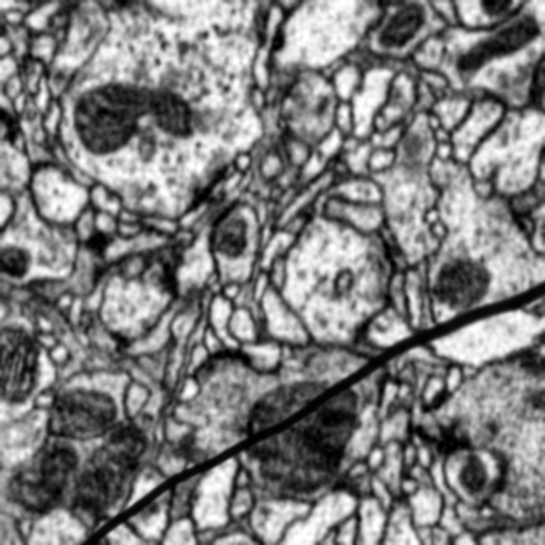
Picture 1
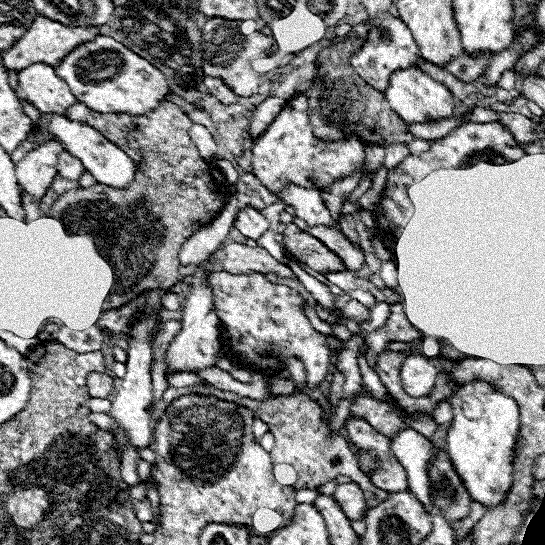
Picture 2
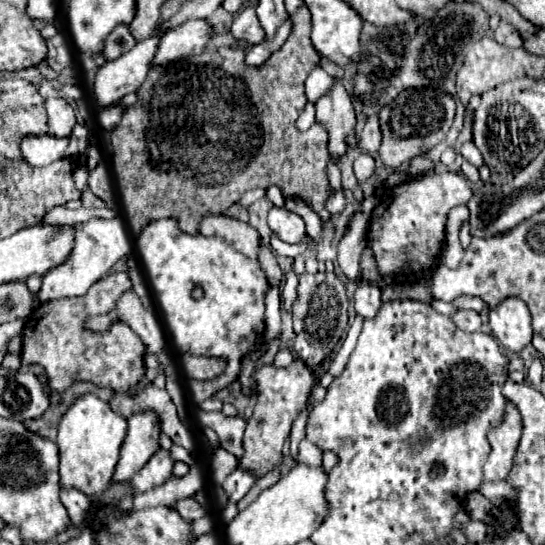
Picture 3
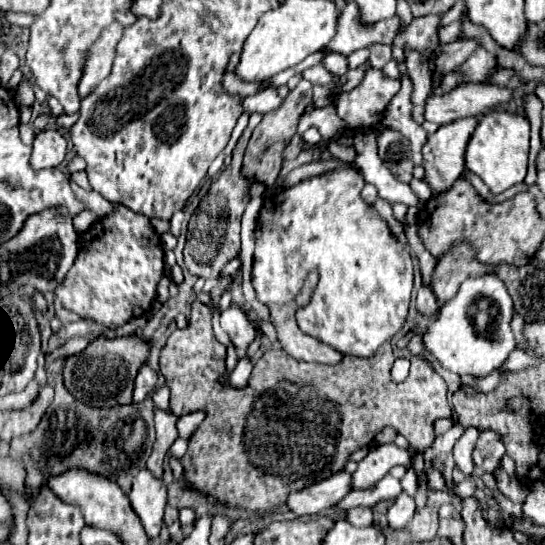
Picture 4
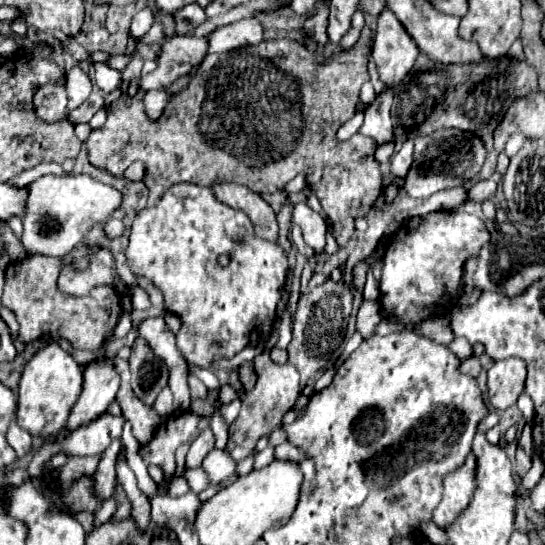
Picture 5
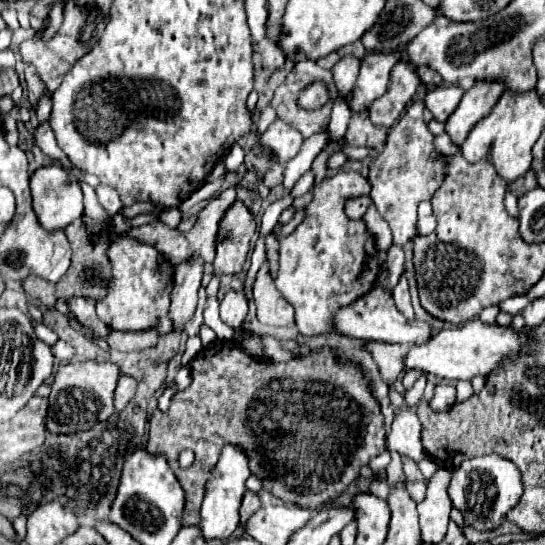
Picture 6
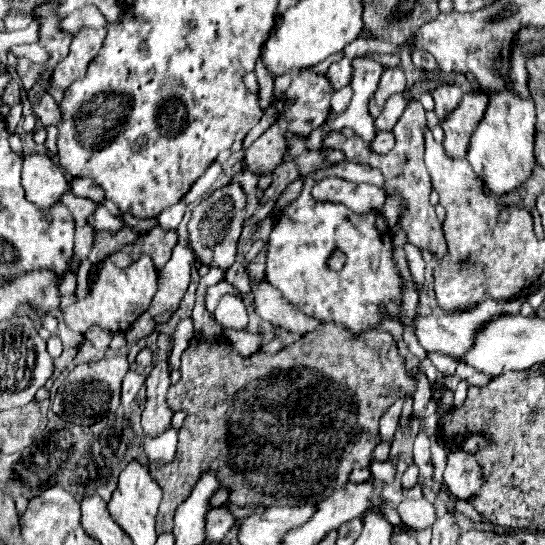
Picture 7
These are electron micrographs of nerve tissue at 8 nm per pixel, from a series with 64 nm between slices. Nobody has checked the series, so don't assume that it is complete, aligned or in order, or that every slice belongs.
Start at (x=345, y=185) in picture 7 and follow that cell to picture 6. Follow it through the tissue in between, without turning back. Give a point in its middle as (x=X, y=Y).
(x=355, y=208)

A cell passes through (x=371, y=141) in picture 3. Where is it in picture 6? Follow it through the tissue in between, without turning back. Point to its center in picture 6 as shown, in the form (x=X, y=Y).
(x=128, y=386)

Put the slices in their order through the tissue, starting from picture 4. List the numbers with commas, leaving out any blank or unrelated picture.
4, 5, 3, 7, 1, 6, 2

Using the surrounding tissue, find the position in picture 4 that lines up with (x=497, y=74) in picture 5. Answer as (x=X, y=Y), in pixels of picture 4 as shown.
(x=46, y=469)

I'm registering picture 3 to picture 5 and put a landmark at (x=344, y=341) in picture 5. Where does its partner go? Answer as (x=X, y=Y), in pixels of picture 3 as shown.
(x=348, y=323)

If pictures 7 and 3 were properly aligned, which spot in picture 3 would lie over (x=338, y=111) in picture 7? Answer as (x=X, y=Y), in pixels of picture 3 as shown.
(x=225, y=448)

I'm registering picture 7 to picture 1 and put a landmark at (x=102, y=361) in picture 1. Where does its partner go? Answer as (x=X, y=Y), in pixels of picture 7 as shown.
(x=98, y=354)

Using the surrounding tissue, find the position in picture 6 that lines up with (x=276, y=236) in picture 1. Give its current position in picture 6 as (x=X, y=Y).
(x=270, y=225)

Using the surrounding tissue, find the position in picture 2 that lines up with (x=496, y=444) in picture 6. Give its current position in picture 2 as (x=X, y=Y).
(x=31, y=411)

